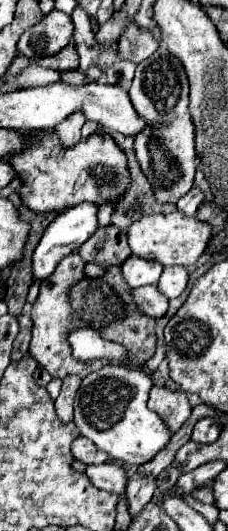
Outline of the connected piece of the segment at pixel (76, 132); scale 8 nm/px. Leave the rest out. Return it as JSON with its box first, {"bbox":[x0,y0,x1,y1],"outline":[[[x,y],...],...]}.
{"bbox":[54,110,86,146],"outline":[[[76,110],[74,114],[70,114],[66,120],[62,120],[54,132],[56,136],[62,140],[64,146],[74,146],[78,140],[80,140],[80,130],[82,130],[82,124],[86,122],[84,118],[84,112],[82,110]]]}

